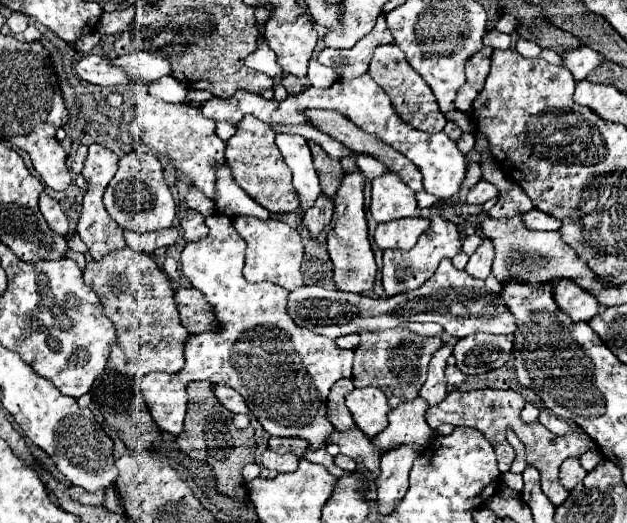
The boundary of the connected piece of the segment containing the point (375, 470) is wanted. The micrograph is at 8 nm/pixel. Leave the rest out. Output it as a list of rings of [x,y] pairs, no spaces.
[[[351,428],[347,432],[333,430],[331,436],[325,440],[325,444],[337,444],[341,448],[341,452],[351,456],[353,460],[357,460],[359,466],[363,466],[371,474],[373,480],[379,476],[381,454],[359,428]]]

